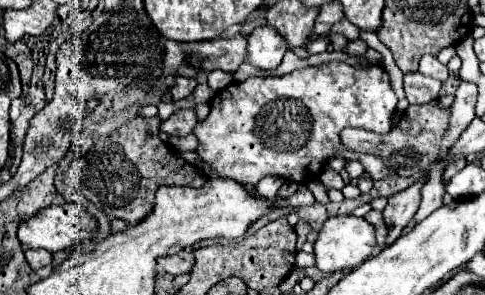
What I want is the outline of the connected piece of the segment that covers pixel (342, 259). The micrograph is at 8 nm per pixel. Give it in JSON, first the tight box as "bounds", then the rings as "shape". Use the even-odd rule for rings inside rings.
{"bounds":[314,216,376,274],"shape":[[[336,216],[324,222],[322,230],[318,232],[318,240],[314,244],[314,254],[316,254],[316,266],[324,274],[334,274],[334,272],[346,272],[356,266],[360,266],[366,258],[372,256],[376,248],[376,234],[374,226],[366,222],[364,218],[358,216]]]}

